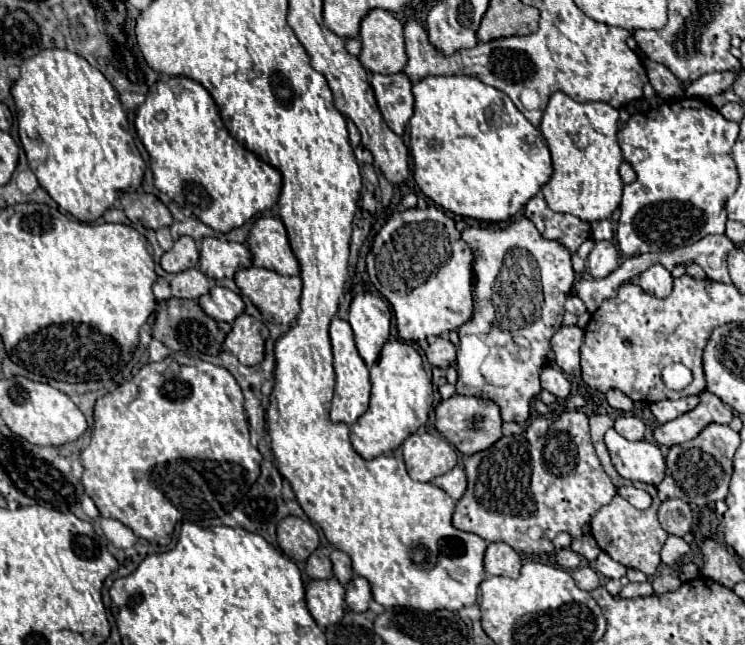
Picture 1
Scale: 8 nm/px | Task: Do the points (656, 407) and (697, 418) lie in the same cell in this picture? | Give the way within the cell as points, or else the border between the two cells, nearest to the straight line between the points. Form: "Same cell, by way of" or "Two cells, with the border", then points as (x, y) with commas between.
Two cells, with the border (657, 424), (666, 424), (675, 420), (675, 418), (681, 417), (683, 414), (689, 413), (699, 404), (700, 395)

